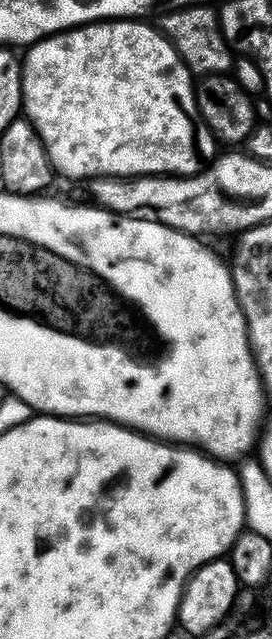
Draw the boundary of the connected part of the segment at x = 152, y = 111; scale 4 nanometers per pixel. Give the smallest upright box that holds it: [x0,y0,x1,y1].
[23,21,201,181]

